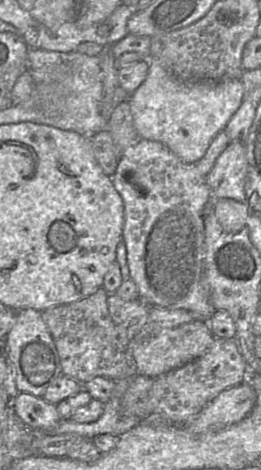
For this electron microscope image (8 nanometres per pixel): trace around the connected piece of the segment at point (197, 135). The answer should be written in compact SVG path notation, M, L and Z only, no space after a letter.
M149 60L149 64L145 81L128 99L134 127L140 137L160 142L183 162L194 164L238 110L244 100L243 84L239 78L182 82L173 78L157 60Z

